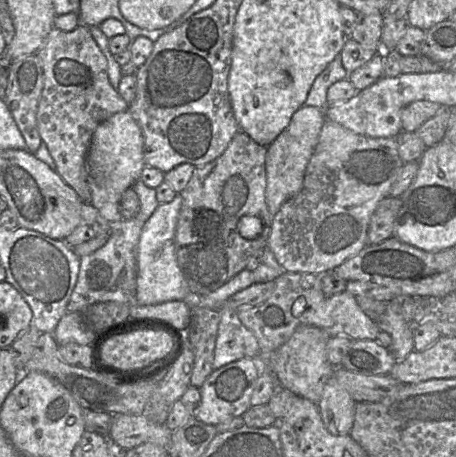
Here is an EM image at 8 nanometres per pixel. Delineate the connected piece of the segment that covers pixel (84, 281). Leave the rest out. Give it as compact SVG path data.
M141 180L132 186L139 198L140 210L131 219L110 224L109 239L104 246L90 255L80 258L77 283L67 305L67 312L83 312L88 306L99 302L131 303L135 300L137 286L137 250L145 222L159 205L156 190Z

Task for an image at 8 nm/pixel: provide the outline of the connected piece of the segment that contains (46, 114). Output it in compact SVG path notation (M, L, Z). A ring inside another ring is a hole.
M80 24L71 32L53 28L36 53L42 62L44 86L37 111L37 129L56 165L56 172L75 190L82 202L90 203L86 157L97 126L113 114L126 111L129 104L113 88L108 77L108 63L93 39L89 27Z

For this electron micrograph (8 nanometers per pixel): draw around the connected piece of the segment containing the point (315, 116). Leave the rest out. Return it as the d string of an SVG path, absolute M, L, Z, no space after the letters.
M303 105L292 116L289 125L267 147L265 199L275 216L281 205L302 188L306 167L318 143L325 122L325 109Z

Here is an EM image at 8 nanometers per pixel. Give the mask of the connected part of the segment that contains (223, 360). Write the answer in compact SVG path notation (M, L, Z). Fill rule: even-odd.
M221 308L221 320L214 349L213 369L242 358L255 359L259 354L258 341L232 308Z

